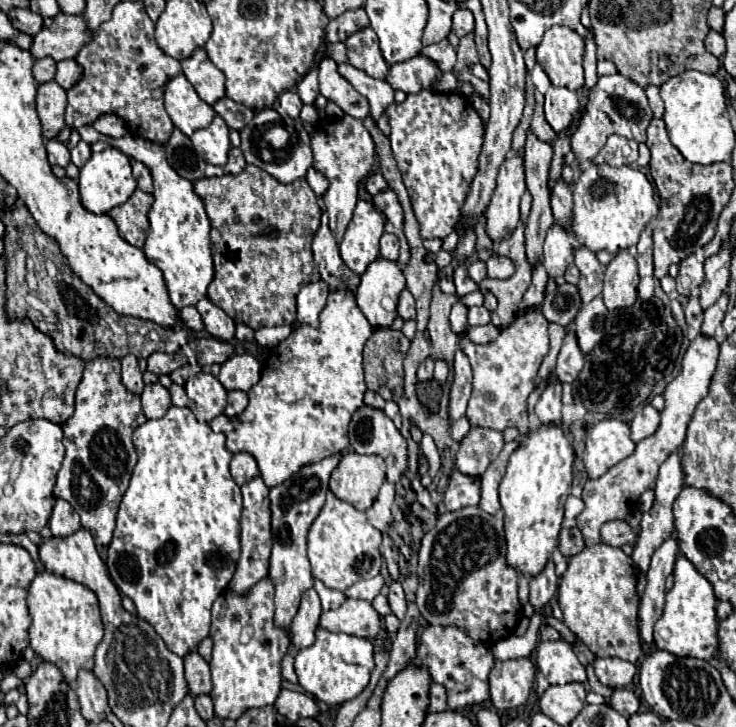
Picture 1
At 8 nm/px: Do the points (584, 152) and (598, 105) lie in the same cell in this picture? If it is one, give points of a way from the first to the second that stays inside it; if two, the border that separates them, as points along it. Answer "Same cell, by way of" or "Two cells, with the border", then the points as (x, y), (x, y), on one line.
Same cell, by way of (581, 143)

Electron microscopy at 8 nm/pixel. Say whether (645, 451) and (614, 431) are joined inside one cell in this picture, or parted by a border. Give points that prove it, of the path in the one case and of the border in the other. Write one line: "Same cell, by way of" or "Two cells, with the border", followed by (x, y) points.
Two cells, with the border (588, 478), (598, 479), (605, 475), (609, 469), (616, 467), (617, 463), (632, 455), (635, 452), (636, 444)

